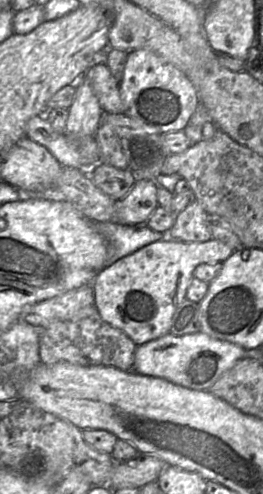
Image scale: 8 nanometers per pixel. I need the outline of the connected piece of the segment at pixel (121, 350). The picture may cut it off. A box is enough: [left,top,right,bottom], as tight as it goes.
[39,310,136,371]

